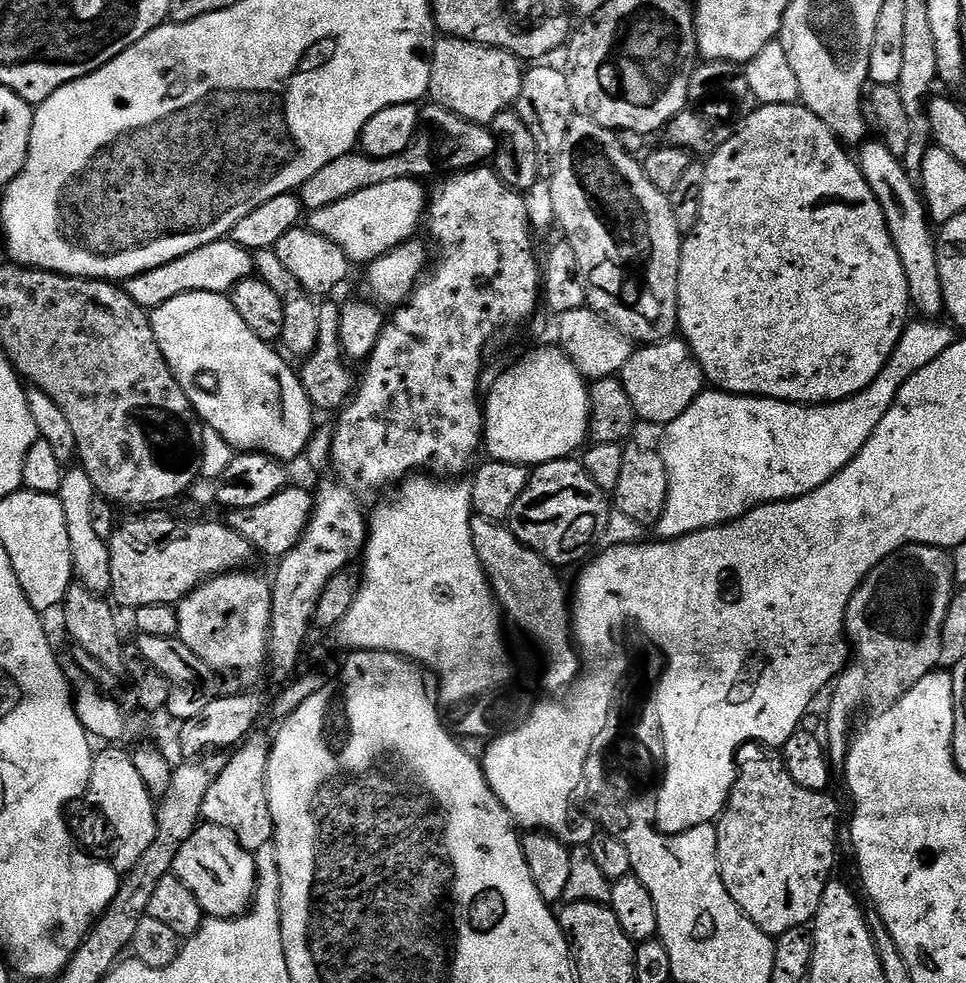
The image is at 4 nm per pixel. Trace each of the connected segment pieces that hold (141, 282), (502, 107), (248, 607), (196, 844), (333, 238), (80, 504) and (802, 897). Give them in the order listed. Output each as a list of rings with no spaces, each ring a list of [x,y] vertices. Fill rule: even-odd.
[[[231,238],[215,240],[198,250],[190,250],[190,254],[182,254],[182,258],[174,258],[174,262],[166,262],[166,266],[158,266],[154,270],[146,270],[142,274],[132,276],[123,281],[124,291],[138,302],[145,310],[151,310],[170,302],[170,298],[178,298],[178,294],[191,292],[223,292],[231,293],[238,282],[249,279],[254,272],[253,253],[235,244]]]
[[[440,38],[432,51],[428,91],[431,99],[446,110],[475,124],[491,125],[498,114],[509,111],[515,105],[522,90],[524,73],[521,60],[506,50],[465,40]]]
[[[248,571],[225,572],[222,576],[203,581],[200,587],[184,597],[176,608],[180,627],[178,638],[183,644],[190,646],[190,650],[194,650],[198,658],[212,665],[213,672],[221,677],[248,676],[251,672],[258,671],[263,664],[265,667],[270,656],[272,585],[267,579],[264,581],[262,577]]]
[[[201,823],[190,842],[178,850],[172,872],[198,898],[205,913],[218,920],[230,920],[242,916],[252,906],[252,896],[256,892],[256,857],[237,842],[234,834],[216,824]]]
[[[395,180],[370,186],[370,190],[358,190],[358,194],[350,194],[350,198],[342,198],[342,202],[334,202],[334,206],[322,206],[322,210],[311,213],[306,220],[307,227],[322,234],[322,238],[330,238],[330,242],[338,245],[353,265],[367,266],[372,261],[385,256],[392,248],[408,243],[417,235],[416,227],[419,224],[421,227],[430,203],[429,193],[427,191],[424,193],[424,186],[419,180]]]
[[[83,466],[69,467],[62,478],[58,495],[62,502],[62,514],[66,514],[66,534],[70,534],[70,554],[75,579],[83,588],[91,592],[111,593],[109,541],[98,538],[92,524],[90,513],[94,510],[98,493],[94,482],[90,482],[90,474],[87,470]]]
[[[745,746],[738,753],[740,761],[736,781],[732,787],[732,792],[728,796],[728,804],[718,817],[718,827],[716,829],[718,834],[718,862],[720,863],[722,882],[730,894],[730,898],[734,898],[736,905],[766,935],[775,938],[786,934],[786,930],[802,928],[811,925],[815,921],[816,911],[822,902],[822,890],[826,890],[829,880],[833,879],[834,876],[832,867],[836,864],[836,800],[828,792],[815,792],[814,790],[806,790],[806,786],[798,786],[798,782],[794,782],[794,778],[790,778],[783,759],[771,760],[770,757],[763,756],[756,748],[759,747]]]

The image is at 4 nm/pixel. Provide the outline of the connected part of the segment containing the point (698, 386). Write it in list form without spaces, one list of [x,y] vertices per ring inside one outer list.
[[[683,338],[660,340],[656,344],[640,346],[633,351],[630,362],[618,374],[622,386],[626,386],[626,394],[630,394],[630,402],[634,406],[637,417],[648,424],[663,426],[674,422],[678,414],[686,414],[686,410],[705,391],[706,381],[700,363],[692,356],[688,344]]]

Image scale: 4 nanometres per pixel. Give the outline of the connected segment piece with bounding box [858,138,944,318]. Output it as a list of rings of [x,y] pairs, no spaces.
[[[879,138],[865,139],[859,145],[858,163],[860,173],[866,178],[874,198],[882,206],[882,214],[886,218],[886,226],[892,235],[894,246],[898,250],[898,258],[902,262],[902,270],[906,274],[908,283],[908,298],[913,309],[916,308],[921,317],[936,318],[944,312],[944,295],[942,282],[938,274],[936,261],[936,236],[933,225],[930,223],[927,208],[924,207],[924,198],[917,181],[905,170],[901,157],[885,146]]]

